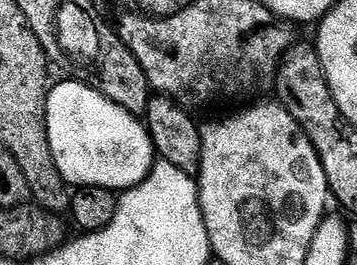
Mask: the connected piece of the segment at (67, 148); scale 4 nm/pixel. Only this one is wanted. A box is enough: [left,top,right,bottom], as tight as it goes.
[46,81,156,192]

